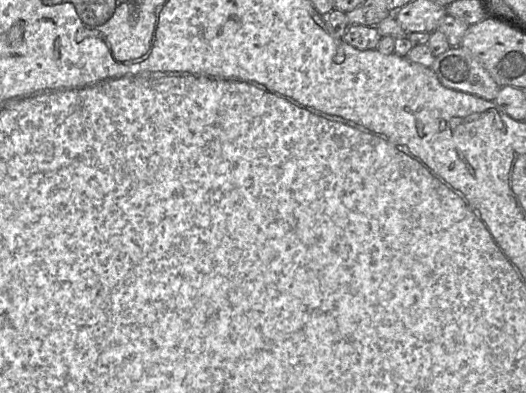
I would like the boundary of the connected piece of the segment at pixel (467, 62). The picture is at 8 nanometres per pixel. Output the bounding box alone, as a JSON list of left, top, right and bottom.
[430,47,500,100]

